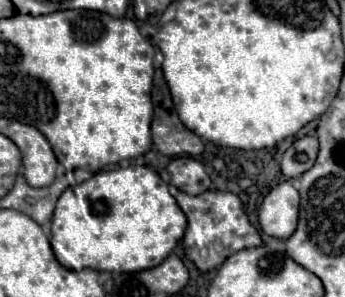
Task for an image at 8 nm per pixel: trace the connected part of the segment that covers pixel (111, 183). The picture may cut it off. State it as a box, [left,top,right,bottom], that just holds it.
[51,166,187,272]

